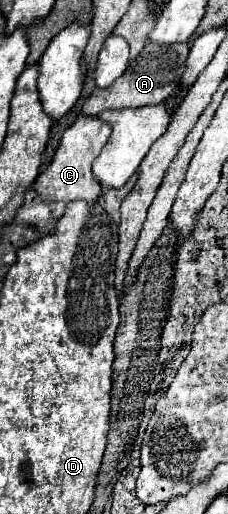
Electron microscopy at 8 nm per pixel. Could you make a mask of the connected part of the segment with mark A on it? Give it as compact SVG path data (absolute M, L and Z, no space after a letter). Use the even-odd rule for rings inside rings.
M146 43L142 53L128 65L122 79L114 81L108 89L94 89L92 95L84 101L82 115L98 115L106 109L124 109L124 107L144 107L144 105L156 105L162 103L166 97L172 95L172 91L178 87L178 81L184 71L184 61L190 47L186 43L182 45L154 45Z

